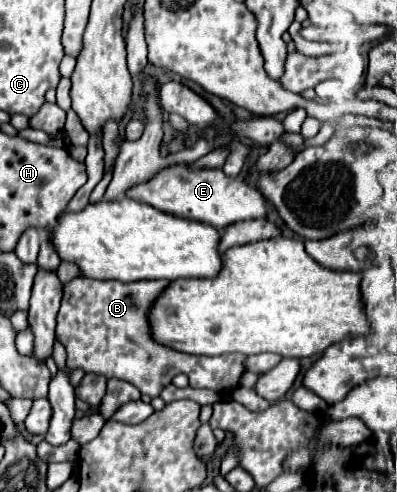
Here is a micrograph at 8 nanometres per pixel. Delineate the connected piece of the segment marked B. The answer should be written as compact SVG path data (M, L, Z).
M74 277L64 283L62 307L58 311L56 339L68 353L68 369L82 369L84 373L104 375L106 379L124 379L150 397L158 397L160 391L178 375L184 373L192 387L214 389L228 393L238 387L240 375L244 373L244 355L220 355L220 357L198 357L172 351L158 345L150 337L148 309L154 297L168 285L168 281L96 281L88 277Z

